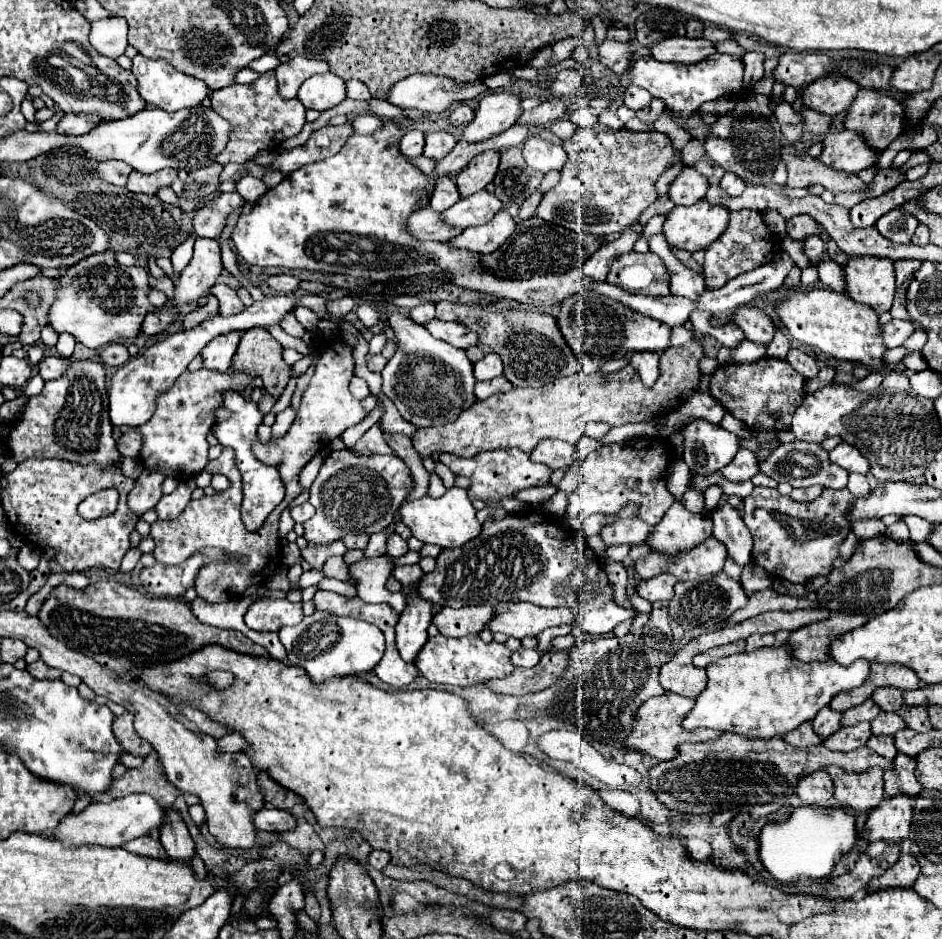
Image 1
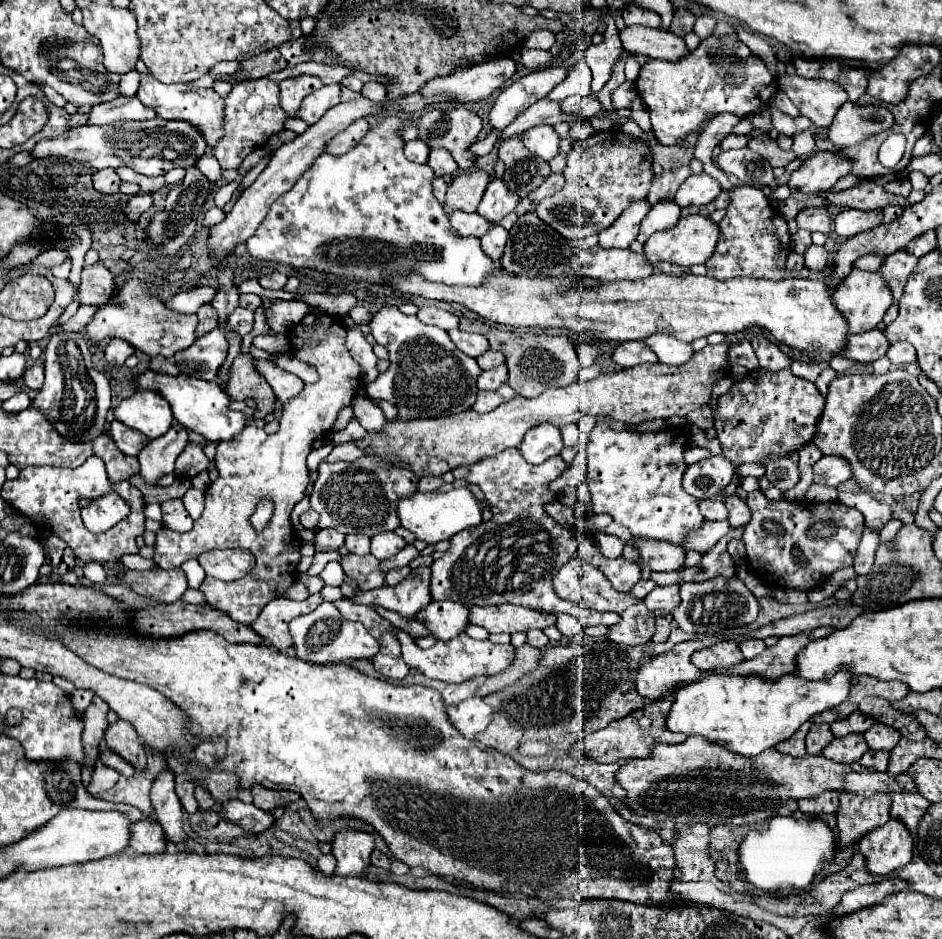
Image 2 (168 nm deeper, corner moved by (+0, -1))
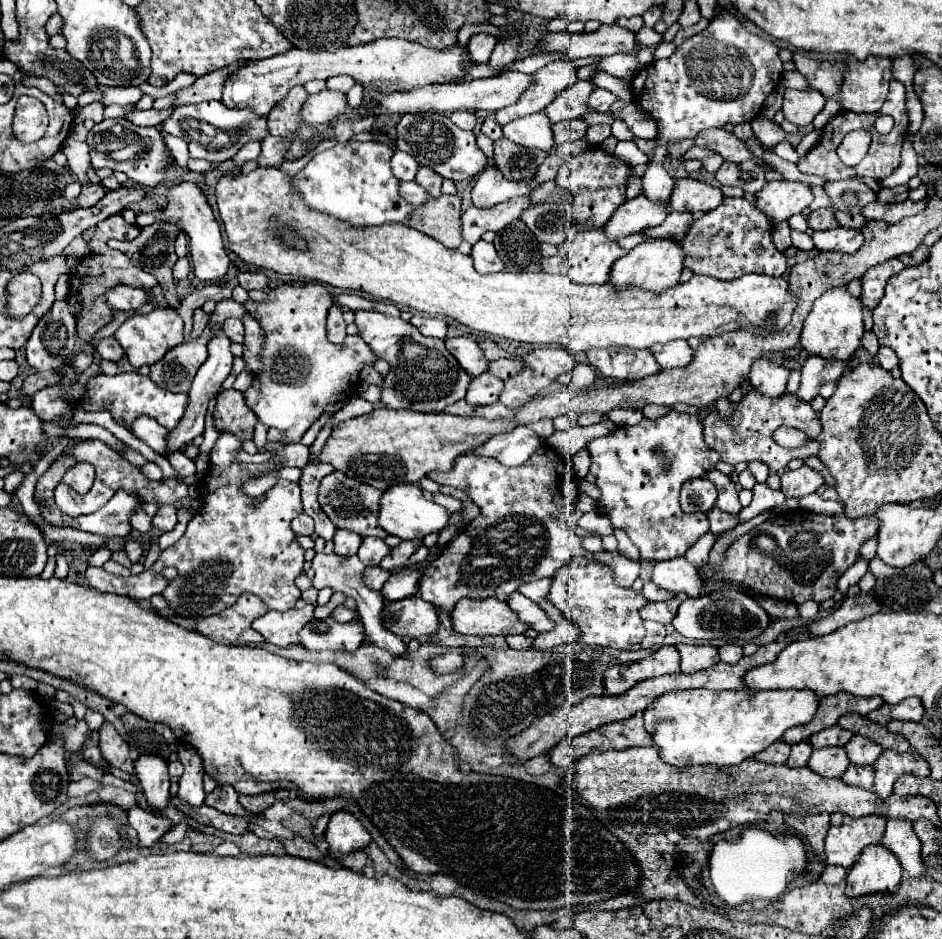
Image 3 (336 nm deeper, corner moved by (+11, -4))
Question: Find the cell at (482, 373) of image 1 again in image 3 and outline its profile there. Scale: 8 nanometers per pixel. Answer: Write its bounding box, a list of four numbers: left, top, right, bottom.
[466,373,504,405]

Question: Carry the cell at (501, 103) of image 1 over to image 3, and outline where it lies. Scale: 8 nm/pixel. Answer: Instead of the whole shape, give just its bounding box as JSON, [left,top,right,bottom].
[496,59,576,125]

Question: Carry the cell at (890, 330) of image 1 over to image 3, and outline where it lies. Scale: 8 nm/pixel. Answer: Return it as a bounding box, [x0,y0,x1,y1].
[796,357,832,403]

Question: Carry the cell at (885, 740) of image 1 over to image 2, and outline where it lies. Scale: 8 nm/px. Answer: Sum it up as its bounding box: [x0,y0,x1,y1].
[859,750,889,772]

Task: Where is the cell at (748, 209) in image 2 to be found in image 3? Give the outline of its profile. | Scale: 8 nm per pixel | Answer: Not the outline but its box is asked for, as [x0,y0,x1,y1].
[682,197,786,281]

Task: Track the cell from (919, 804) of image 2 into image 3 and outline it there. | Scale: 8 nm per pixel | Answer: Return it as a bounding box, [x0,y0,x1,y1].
[882,821,926,877]

